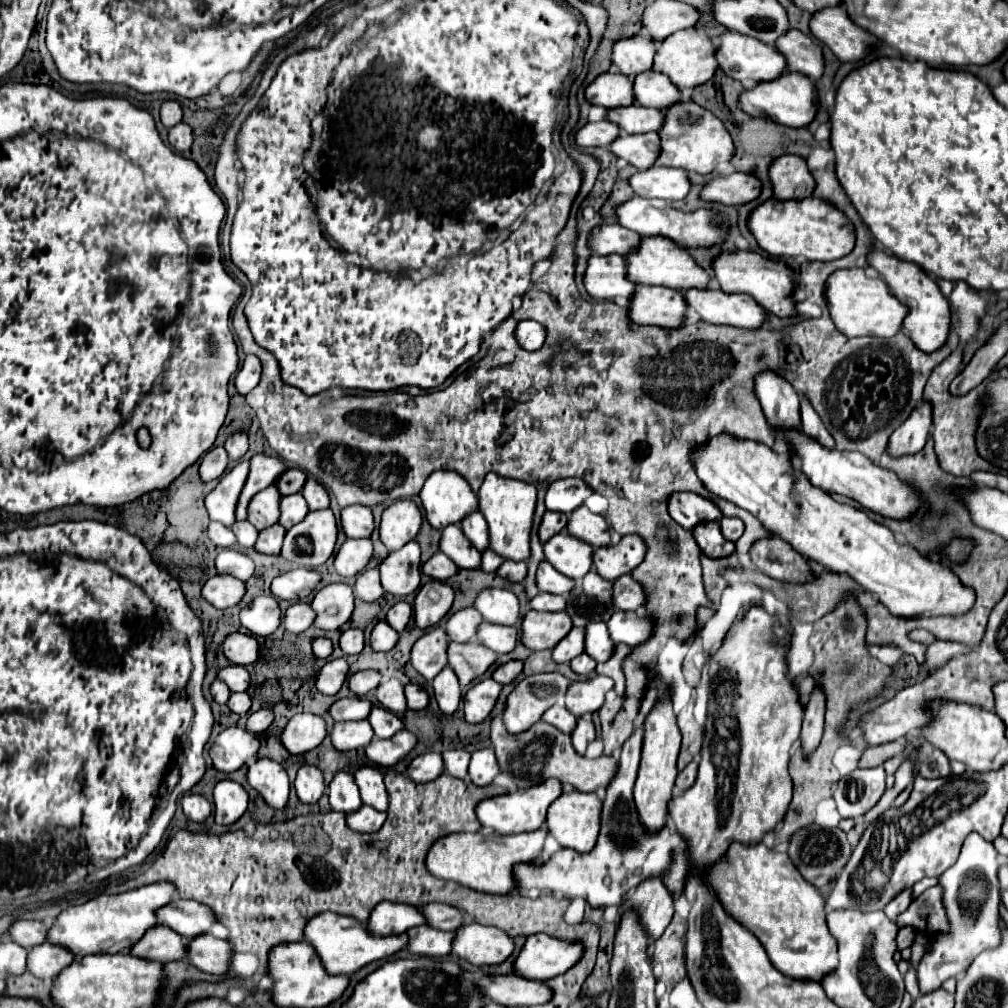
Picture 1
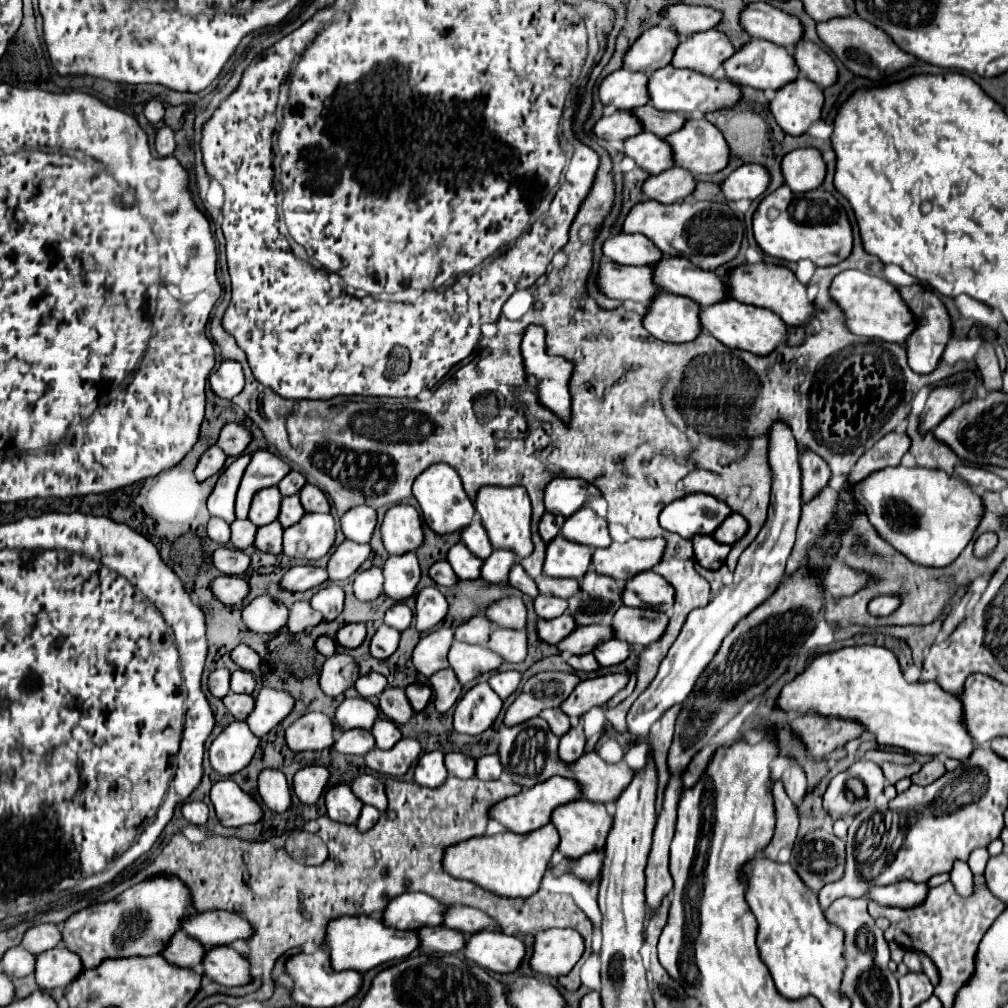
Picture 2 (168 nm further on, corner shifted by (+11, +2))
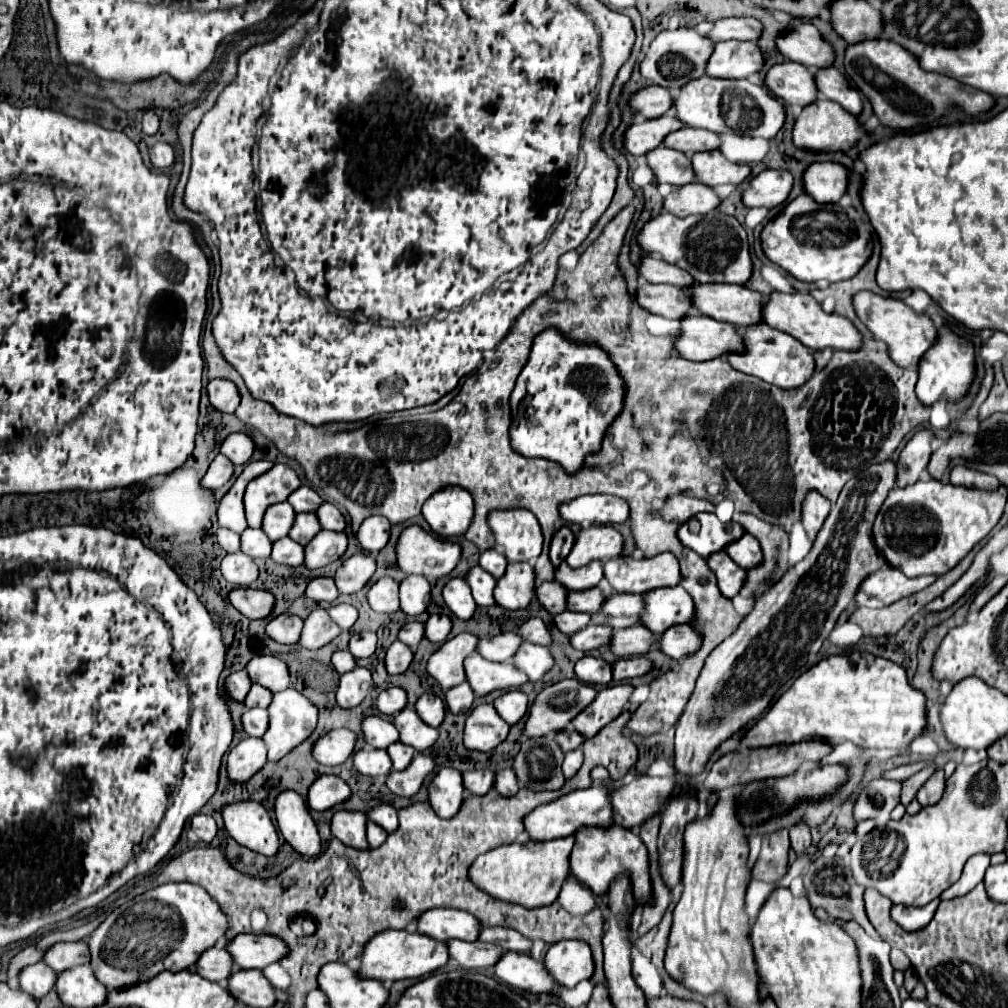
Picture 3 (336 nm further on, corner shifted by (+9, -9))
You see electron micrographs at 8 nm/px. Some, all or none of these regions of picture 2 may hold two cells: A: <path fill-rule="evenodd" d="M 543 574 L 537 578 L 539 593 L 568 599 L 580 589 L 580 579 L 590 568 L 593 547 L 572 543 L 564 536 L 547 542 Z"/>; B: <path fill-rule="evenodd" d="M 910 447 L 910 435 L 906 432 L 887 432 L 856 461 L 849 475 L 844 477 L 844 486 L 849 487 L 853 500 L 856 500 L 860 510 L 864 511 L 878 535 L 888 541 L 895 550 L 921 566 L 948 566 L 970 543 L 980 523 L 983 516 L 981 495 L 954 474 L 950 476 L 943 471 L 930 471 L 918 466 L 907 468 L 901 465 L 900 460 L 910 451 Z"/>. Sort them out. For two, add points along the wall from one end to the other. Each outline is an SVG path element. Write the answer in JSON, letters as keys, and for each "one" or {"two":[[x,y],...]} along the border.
{"A":{"two":[[543,574],[554,577],[574,577],[578,581]]},"B":{"two":[[900,465],[876,469],[858,481],[850,483],[847,480],[848,476]]}}

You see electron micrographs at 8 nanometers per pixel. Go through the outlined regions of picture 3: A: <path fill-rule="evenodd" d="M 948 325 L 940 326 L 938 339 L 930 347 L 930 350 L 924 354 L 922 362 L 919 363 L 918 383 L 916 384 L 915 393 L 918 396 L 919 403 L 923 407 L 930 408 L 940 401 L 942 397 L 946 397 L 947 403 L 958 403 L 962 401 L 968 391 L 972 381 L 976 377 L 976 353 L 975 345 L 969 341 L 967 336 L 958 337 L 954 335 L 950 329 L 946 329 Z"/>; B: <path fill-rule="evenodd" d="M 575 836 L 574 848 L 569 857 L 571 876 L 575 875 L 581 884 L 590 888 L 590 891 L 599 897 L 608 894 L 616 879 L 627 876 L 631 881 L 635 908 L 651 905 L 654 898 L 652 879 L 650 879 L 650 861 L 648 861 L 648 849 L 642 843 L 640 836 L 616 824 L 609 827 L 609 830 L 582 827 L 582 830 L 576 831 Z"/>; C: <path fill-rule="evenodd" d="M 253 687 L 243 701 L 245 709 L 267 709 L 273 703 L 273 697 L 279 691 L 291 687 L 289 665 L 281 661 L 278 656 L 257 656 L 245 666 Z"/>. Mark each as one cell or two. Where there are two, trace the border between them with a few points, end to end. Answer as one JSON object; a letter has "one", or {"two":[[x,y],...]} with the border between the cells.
{"A":"one","B":"one","C":{"two":[[253,683],[257,682],[275,693]]}}

